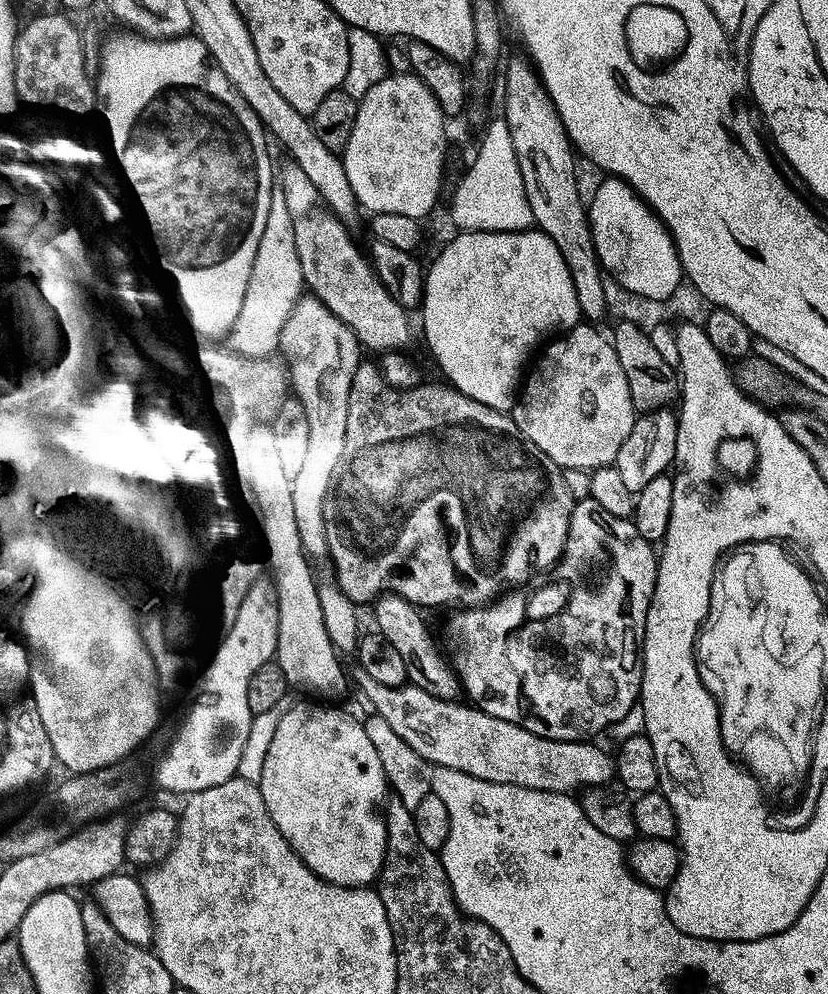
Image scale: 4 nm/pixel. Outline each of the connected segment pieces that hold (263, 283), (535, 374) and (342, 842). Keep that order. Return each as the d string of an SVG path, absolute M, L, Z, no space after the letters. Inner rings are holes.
M276 190L272 194L270 214L266 214L262 242L258 242L258 254L254 258L254 270L250 274L244 305L236 319L236 327L230 333L231 351L253 358L271 357L272 351L275 353L280 347L282 328L305 292L302 266L294 244L294 222L290 220L290 210L286 208L283 192Z
M581 322L553 339L556 341L543 349L544 357L536 369L527 373L522 391L510 409L517 430L562 470L615 465L618 450L634 430L638 415L616 348L596 328L599 327Z
M312 702L305 708L292 708L283 717L279 717L276 723L276 731L272 733L272 745L268 748L268 754L264 759L262 774L258 781L258 787L262 798L266 802L266 810L270 810L270 818L274 818L274 826L290 842L290 846L306 862L306 866L318 878L322 878L331 884L337 884L343 888L367 888L377 883L380 871L384 865L384 855L386 854L386 826L382 815L382 805L386 800L386 781L382 770L382 761L378 759L378 750L370 743L370 737L366 735L363 723L355 720L348 712L343 712L340 708L323 708L323 703Z

